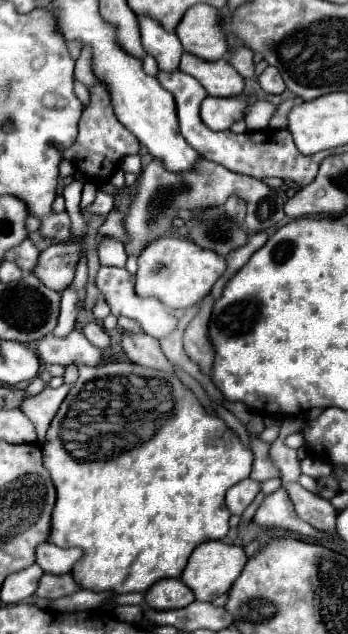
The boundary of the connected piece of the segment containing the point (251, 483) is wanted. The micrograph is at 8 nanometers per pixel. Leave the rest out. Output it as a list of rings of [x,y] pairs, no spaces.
[[[246,478],[242,482],[238,482],[236,486],[232,486],[226,494],[226,506],[230,508],[232,514],[242,514],[244,508],[256,498],[256,494],[260,492],[260,482]]]

